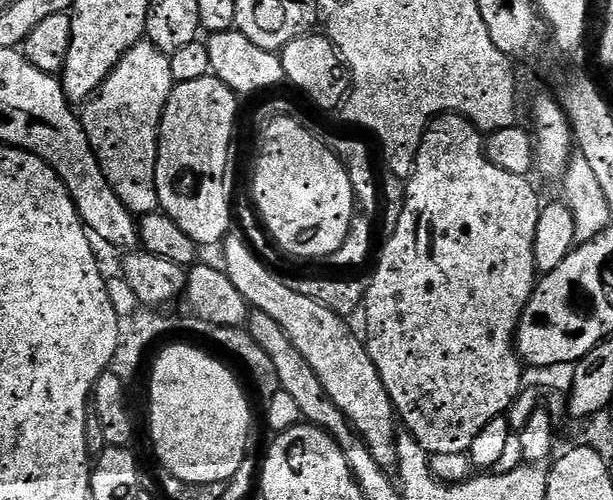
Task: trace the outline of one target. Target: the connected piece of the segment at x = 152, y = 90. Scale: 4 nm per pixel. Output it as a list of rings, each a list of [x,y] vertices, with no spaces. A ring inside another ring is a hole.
[[[147,43],[133,47],[114,67],[114,71],[98,90],[96,113],[83,122],[100,161],[102,171],[133,215],[155,213],[156,152],[160,146],[160,121],[172,94],[174,84],[170,75],[169,54],[158,51]]]

